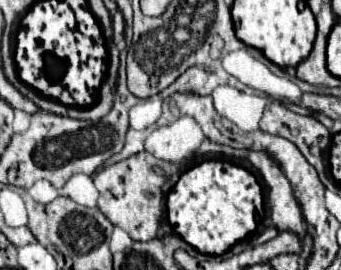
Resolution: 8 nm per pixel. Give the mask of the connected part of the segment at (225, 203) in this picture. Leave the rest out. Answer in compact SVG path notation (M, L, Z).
M205 160L181 174L179 182L167 196L167 218L173 230L191 244L201 254L225 254L231 246L243 240L247 234L255 232L259 220L263 218L263 194L257 178L241 166L227 160Z

